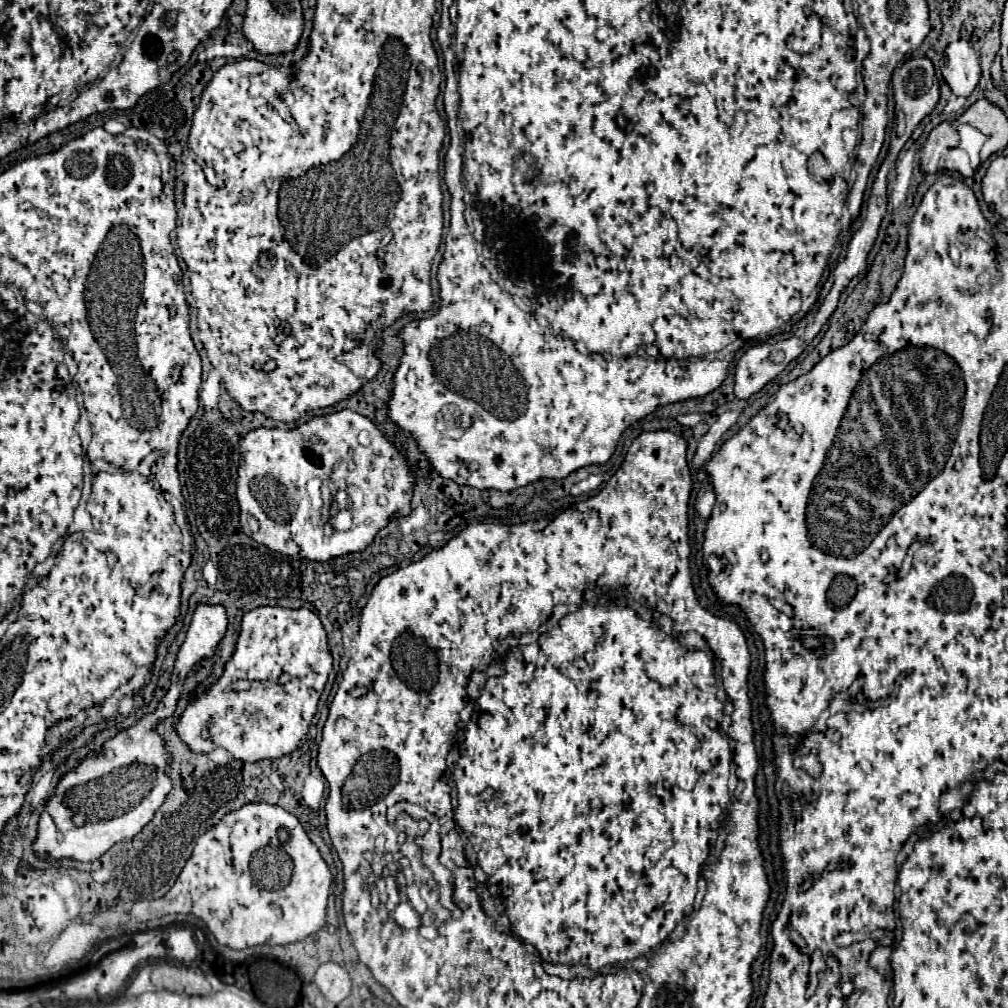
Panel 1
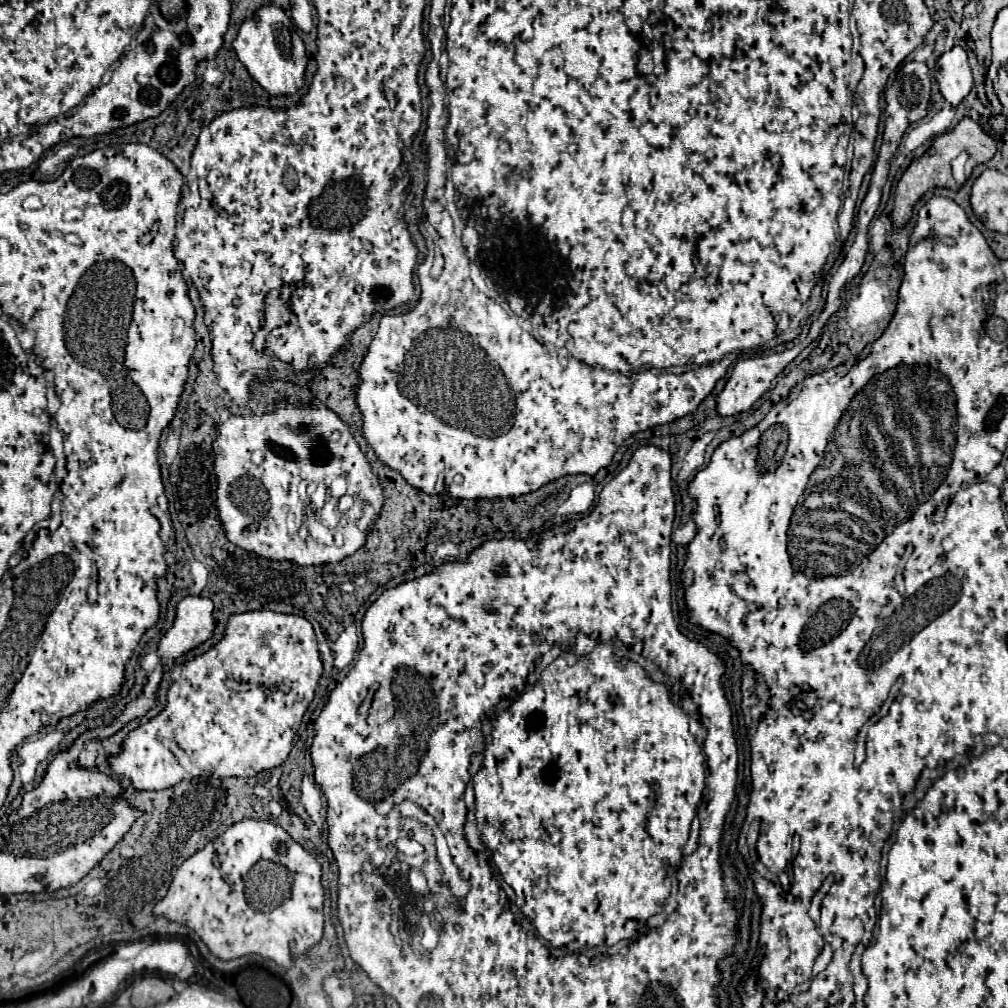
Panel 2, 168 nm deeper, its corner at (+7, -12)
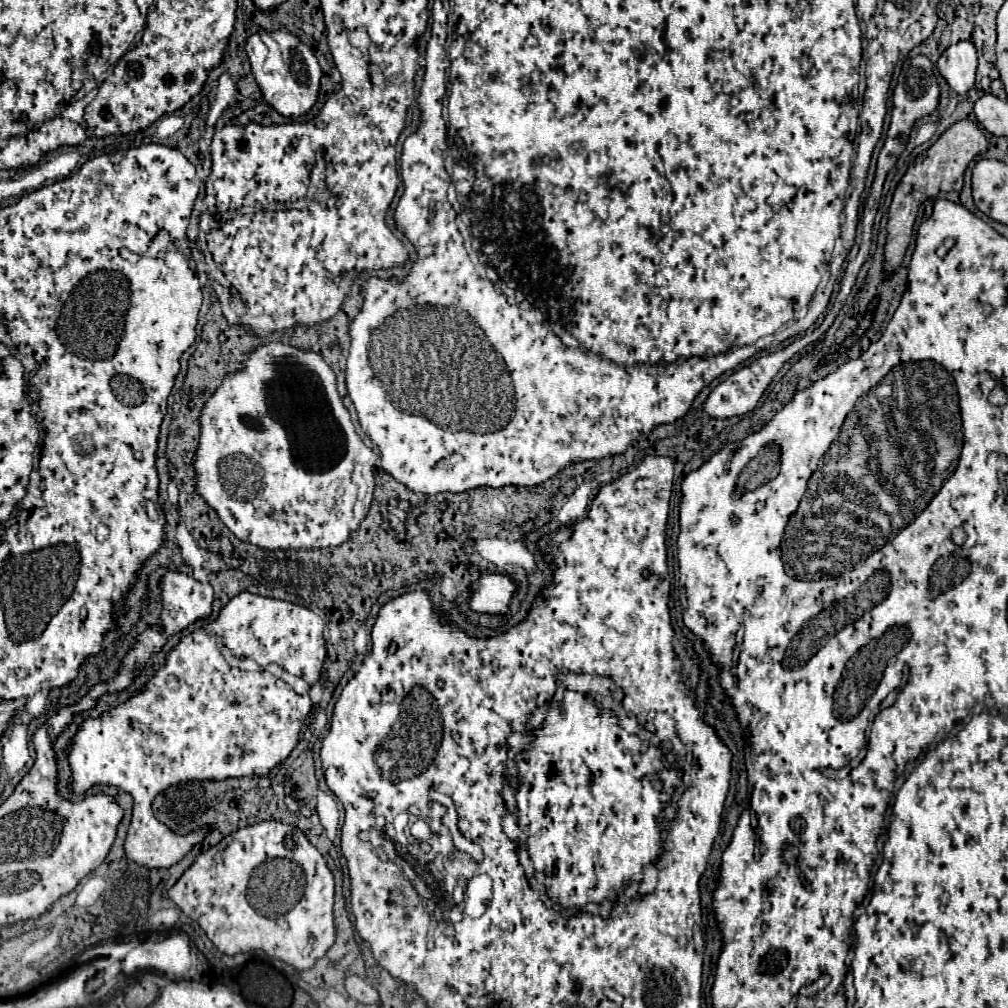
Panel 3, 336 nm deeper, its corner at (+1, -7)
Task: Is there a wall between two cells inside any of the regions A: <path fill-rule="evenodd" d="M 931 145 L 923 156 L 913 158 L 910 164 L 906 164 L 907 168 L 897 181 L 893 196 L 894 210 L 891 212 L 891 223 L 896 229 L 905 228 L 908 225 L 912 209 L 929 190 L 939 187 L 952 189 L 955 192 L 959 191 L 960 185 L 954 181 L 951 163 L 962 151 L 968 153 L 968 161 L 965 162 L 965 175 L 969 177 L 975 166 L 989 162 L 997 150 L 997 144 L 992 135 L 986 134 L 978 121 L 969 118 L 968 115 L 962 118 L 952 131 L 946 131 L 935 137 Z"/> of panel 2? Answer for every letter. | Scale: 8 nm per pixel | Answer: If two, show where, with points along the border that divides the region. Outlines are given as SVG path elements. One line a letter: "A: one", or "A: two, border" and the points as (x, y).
A: one

